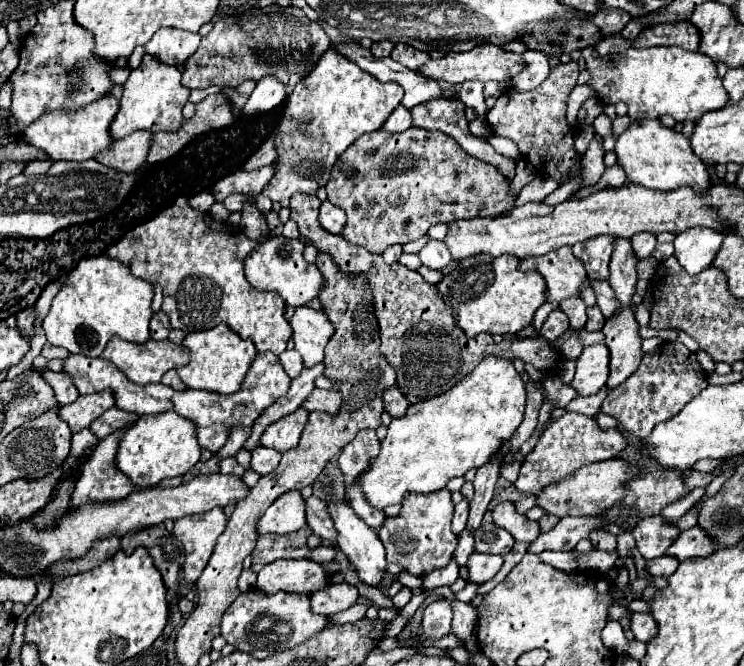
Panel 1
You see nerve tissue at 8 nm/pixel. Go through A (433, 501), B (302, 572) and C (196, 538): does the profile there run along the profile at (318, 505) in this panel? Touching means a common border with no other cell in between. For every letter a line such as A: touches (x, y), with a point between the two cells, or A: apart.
A: apart
B: apart
C: apart

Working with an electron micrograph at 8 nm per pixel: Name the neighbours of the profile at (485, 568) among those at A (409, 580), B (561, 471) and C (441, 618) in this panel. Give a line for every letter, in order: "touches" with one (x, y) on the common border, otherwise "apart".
A: apart
B: apart
C: apart

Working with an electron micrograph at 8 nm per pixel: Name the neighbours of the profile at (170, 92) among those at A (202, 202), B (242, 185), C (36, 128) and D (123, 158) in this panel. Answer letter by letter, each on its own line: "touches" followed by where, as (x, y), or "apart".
A: apart
B: apart
C: touches (111, 120)
D: touches (134, 132)

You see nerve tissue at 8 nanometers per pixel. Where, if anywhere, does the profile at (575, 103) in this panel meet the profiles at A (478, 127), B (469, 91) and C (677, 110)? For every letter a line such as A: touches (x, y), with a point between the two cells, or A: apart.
A: apart
B: apart
C: touches (592, 89)

